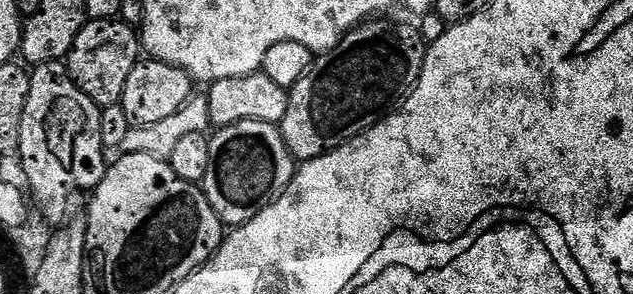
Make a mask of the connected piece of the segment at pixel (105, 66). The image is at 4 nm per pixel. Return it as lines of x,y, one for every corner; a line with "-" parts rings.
95,19
86,22
75,37
67,56
69,74
102,108
120,104
127,77
139,62
139,35
130,24
117,19

